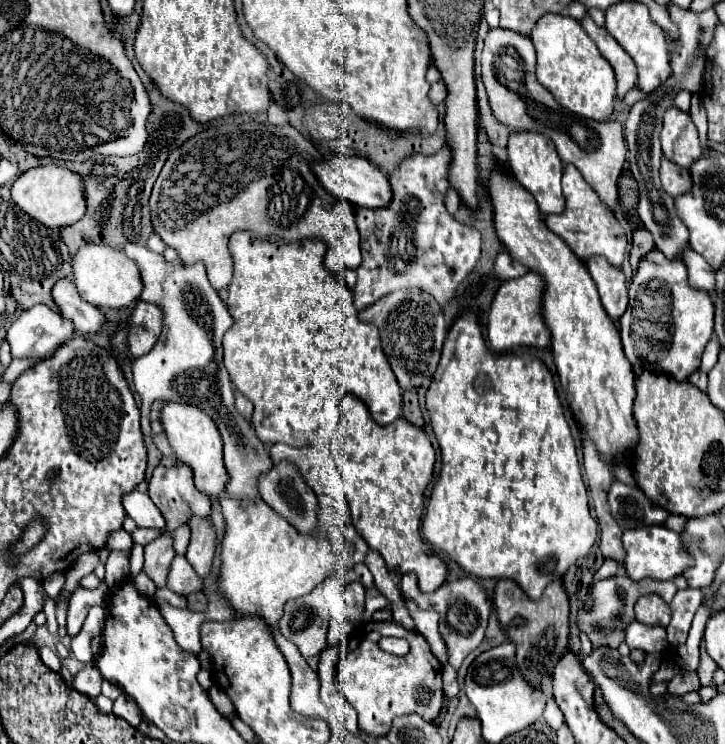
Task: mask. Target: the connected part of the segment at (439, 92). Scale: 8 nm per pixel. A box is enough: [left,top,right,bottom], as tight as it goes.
[428,65,446,105]

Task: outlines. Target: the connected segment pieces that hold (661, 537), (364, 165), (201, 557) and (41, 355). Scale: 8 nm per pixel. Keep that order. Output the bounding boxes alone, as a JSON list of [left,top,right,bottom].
[[622,525,694,581],[312,155,392,209],[186,517,216,581],[8,305,74,365]]

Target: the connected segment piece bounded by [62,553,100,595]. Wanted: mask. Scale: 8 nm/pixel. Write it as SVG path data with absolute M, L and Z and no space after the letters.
M86 553L86 555L80 555L78 561L68 569L68 573L66 573L66 585L64 585L62 591L66 591L66 593L70 595L70 593L78 587L78 581L80 581L84 575L92 573L92 571L96 569L98 563L100 563L98 553Z

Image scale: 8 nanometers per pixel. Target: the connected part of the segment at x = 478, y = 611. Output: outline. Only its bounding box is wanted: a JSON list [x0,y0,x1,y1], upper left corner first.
[400,573,490,669]

